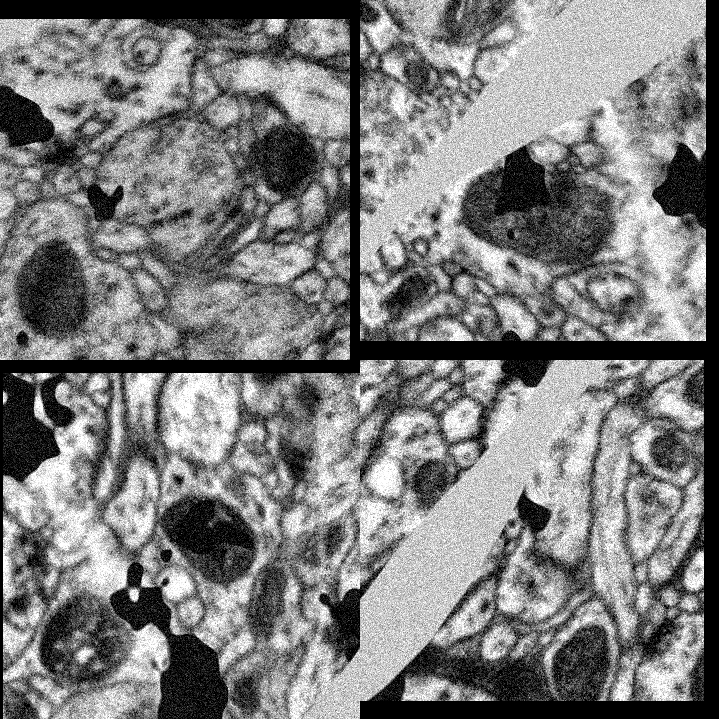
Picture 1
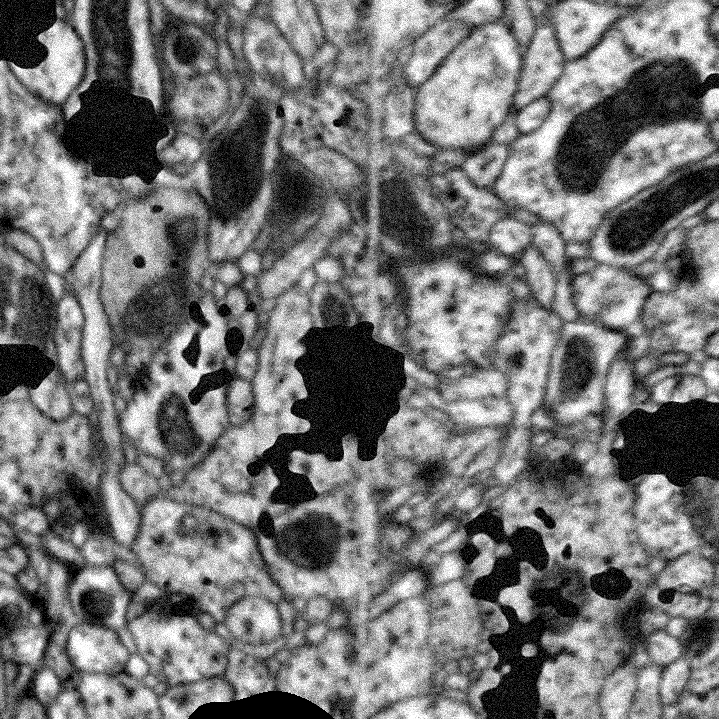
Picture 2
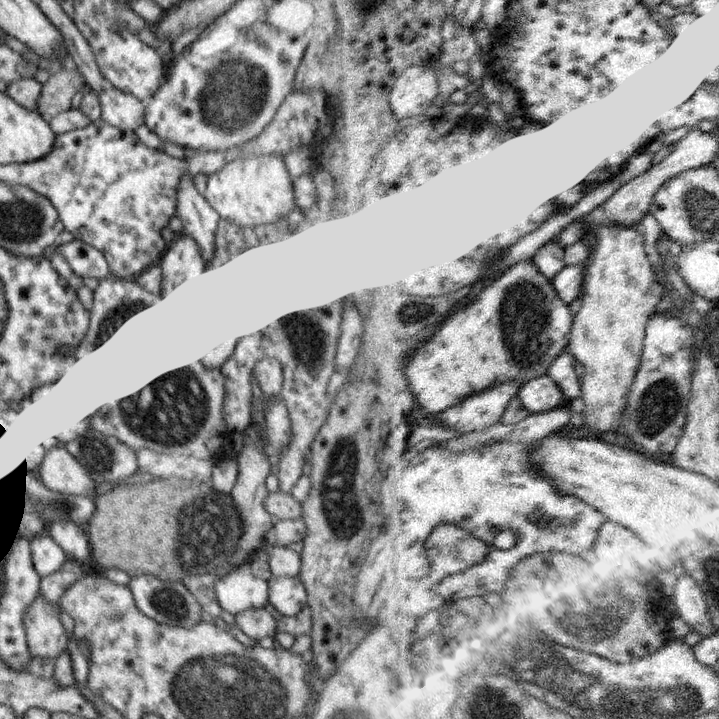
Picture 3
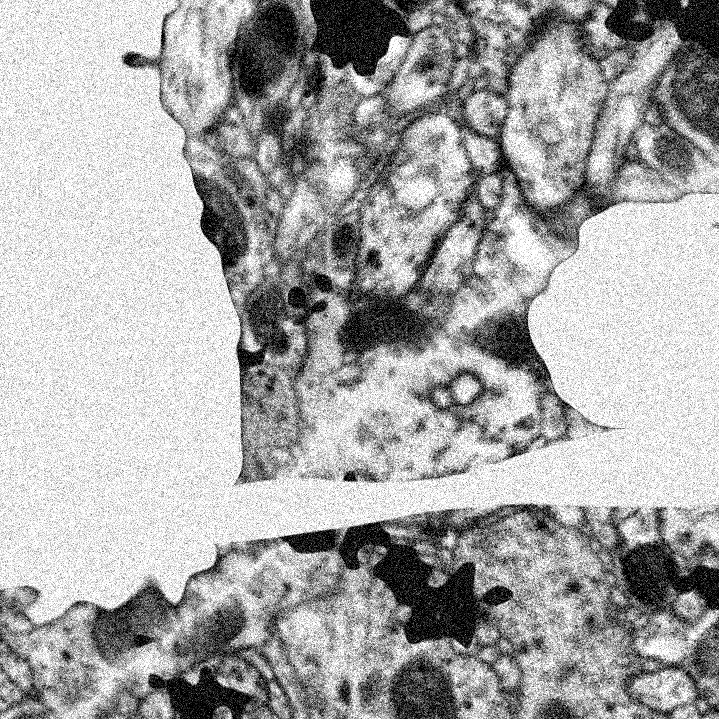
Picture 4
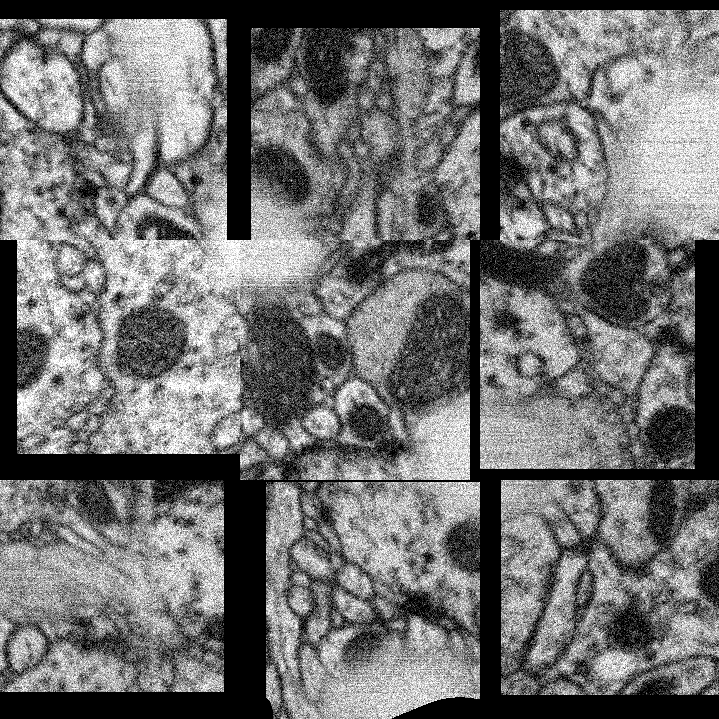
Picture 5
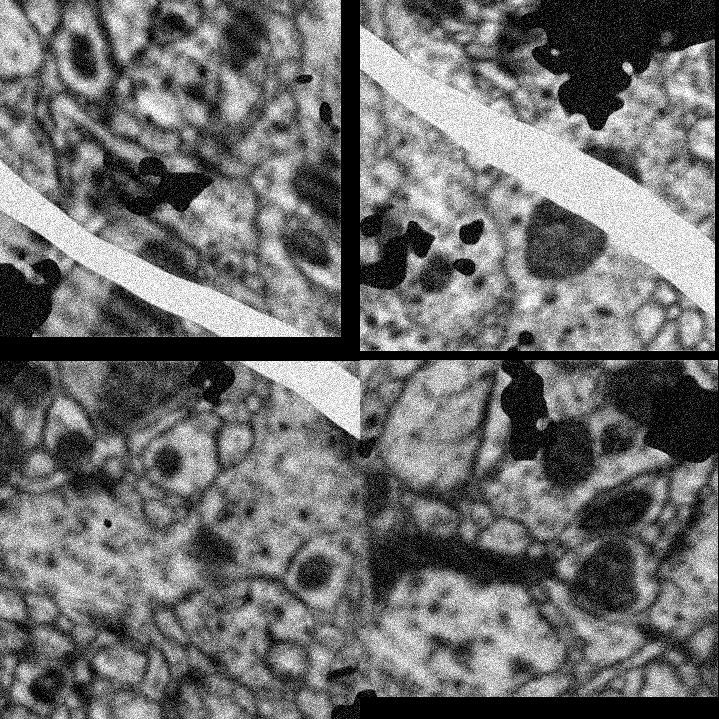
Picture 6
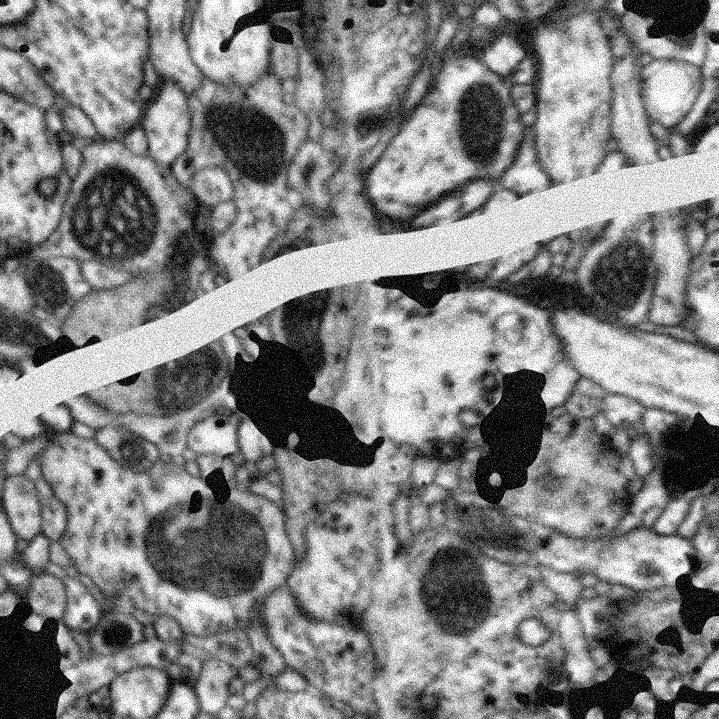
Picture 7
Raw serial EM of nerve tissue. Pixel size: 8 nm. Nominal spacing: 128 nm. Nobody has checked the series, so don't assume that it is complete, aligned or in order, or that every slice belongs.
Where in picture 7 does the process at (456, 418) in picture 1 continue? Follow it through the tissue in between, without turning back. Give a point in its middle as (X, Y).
(505, 54)

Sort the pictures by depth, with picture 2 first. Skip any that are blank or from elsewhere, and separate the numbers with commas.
2, 6, 5, 4, 1, 7, 3

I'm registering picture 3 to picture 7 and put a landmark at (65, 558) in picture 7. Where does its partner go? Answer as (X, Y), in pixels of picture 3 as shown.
(84, 695)

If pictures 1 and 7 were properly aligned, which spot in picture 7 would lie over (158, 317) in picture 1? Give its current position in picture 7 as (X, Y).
(564, 622)

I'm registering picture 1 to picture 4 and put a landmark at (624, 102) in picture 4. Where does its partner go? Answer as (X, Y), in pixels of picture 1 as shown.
(631, 408)

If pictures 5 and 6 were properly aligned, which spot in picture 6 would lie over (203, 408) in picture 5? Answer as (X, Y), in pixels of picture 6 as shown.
(625, 293)

